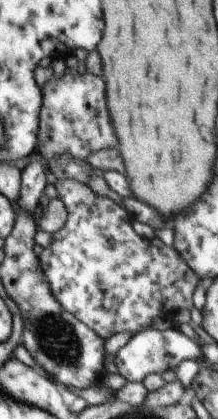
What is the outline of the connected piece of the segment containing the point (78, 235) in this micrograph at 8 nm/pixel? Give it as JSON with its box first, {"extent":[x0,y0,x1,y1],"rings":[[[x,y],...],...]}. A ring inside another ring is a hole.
{"extent":[38,178,200,338],"rings":[[[68,178],[57,180],[54,187],[57,198],[67,209],[67,218],[65,224],[53,233],[51,244],[43,248],[38,257],[51,292],[66,313],[72,314],[100,337],[107,338],[120,331],[138,333],[159,315],[192,307],[190,297],[200,279],[176,251],[140,239],[132,231],[124,208],[106,197],[94,194],[86,184]]]}

